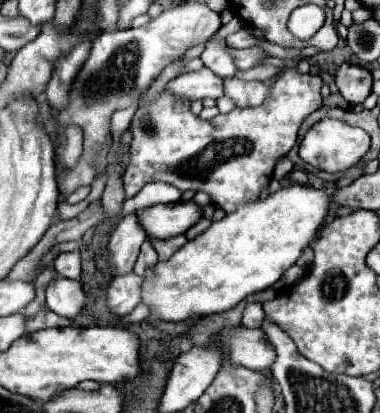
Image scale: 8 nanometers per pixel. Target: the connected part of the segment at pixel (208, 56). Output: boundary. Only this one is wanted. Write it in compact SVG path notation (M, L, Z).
M235 16L228 24L223 25L219 31L215 34L215 40L209 42L203 50L203 54L199 56L203 60L203 64L215 72L217 76L221 78L227 78L227 76L233 76L235 74L235 64L231 60L231 54L229 50L225 48L225 41L227 35L232 32L238 31L244 27L244 22Z

